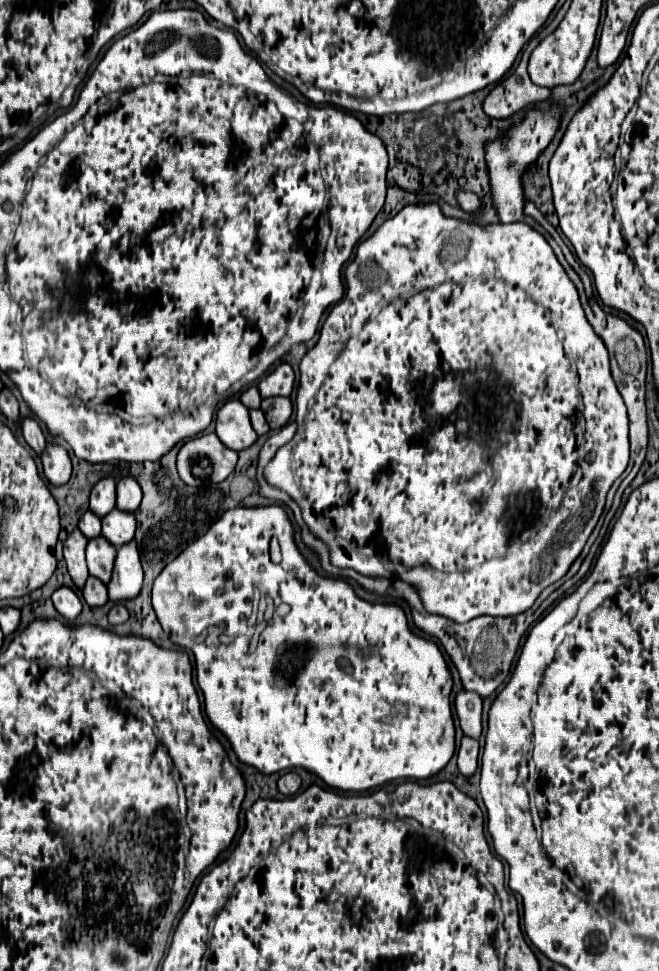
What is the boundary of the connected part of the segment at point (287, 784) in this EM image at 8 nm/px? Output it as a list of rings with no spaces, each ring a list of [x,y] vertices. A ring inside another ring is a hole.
[[[288,772],[284,776],[280,776],[278,780],[278,790],[284,796],[294,796],[300,790],[300,776],[296,772]]]

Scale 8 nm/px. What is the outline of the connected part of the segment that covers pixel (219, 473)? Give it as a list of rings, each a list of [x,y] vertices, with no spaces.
[[[216,434],[188,440],[178,452],[178,474],[190,486],[220,484],[230,476],[238,454],[226,448]]]

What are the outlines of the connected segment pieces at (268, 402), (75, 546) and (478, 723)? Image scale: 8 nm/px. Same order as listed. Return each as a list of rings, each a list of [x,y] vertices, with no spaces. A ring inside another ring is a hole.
[[[264,398],[262,412],[266,414],[270,428],[278,430],[284,424],[288,424],[288,420],[292,416],[292,400],[290,398]]]
[[[76,528],[68,540],[64,542],[64,560],[68,564],[68,574],[72,576],[76,588],[84,588],[88,580],[88,568],[86,568],[86,544],[88,540],[82,536],[82,532]]]
[[[462,690],[456,696],[456,714],[464,734],[478,740],[482,734],[482,698],[476,692]]]

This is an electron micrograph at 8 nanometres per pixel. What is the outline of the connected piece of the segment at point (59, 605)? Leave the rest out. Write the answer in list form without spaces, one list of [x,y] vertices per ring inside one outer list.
[[[58,588],[54,594],[52,594],[52,602],[54,602],[54,608],[66,618],[66,620],[76,620],[82,612],[82,602],[80,598],[74,594],[72,588]]]

